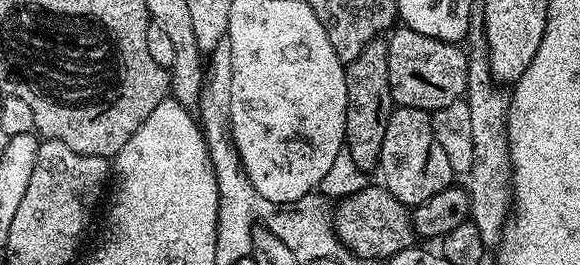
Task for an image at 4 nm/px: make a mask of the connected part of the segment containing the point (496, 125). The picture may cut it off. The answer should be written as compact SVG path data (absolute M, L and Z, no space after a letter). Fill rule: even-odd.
M480 18L469 22L467 36L469 57L469 90L467 102L471 109L471 139L475 141L475 161L467 176L469 213L478 226L486 248L500 244L501 234L511 214L511 168L509 165L509 95L495 82L489 72L489 50L485 44L485 28Z

